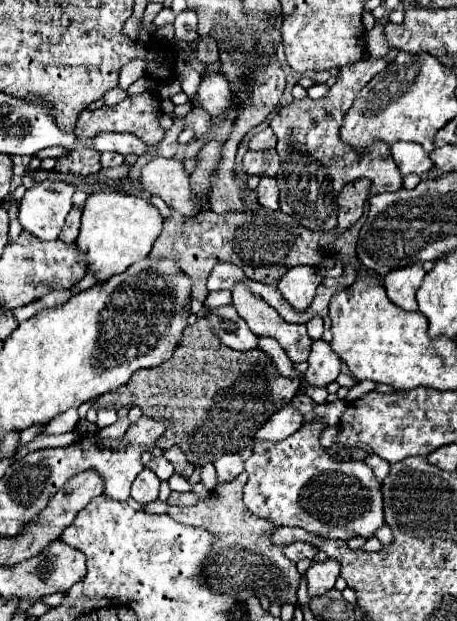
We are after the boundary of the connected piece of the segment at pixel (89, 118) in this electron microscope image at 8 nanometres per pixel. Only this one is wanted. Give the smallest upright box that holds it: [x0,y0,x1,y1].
[76,92,164,144]

